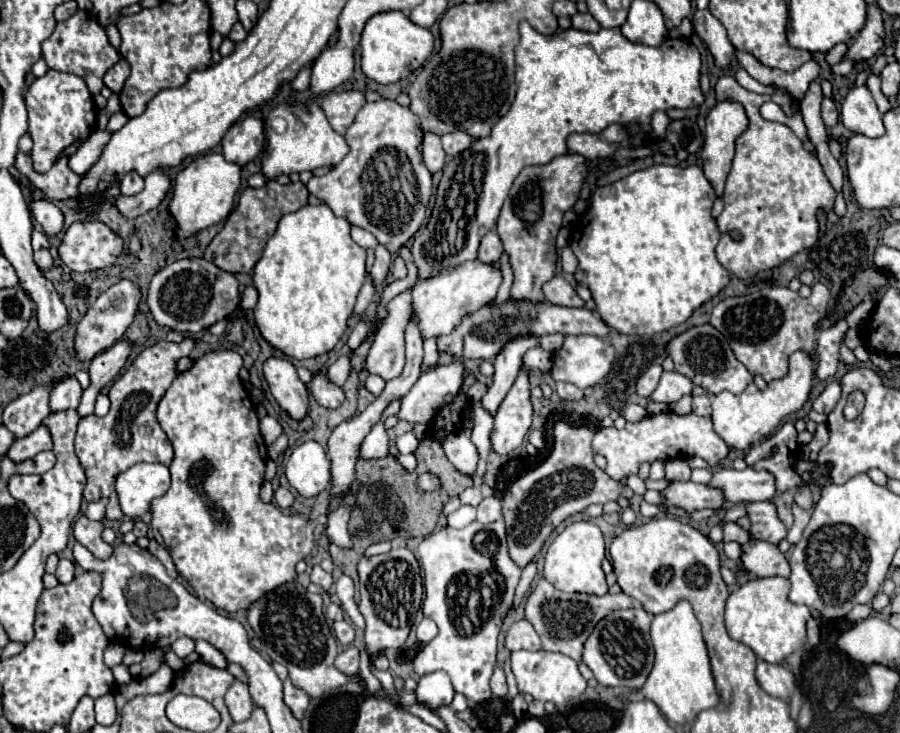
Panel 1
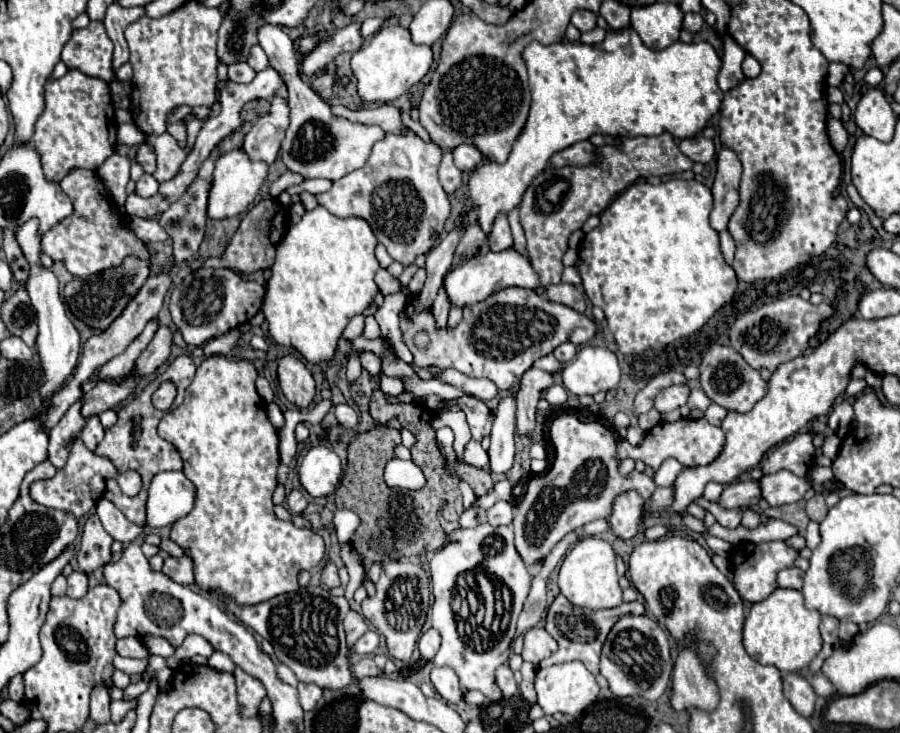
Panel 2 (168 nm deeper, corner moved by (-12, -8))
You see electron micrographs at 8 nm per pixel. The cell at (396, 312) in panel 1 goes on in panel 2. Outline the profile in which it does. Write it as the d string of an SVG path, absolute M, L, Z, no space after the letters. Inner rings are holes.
M456 226L452 232L446 234L444 240L440 240L440 244L436 244L426 254L426 282L418 294L418 304L414 304L414 308L418 308L418 312L422 312L422 308L432 306L434 296L438 294L438 290L444 282L444 276L450 270L450 264L454 260L454 252L456 252L460 238L462 238L462 228Z

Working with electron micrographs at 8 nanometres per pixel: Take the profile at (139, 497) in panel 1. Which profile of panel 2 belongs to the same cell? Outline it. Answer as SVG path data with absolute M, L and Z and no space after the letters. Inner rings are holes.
M160 472L152 478L146 500L146 524L150 528L170 526L194 506L194 484L184 472Z

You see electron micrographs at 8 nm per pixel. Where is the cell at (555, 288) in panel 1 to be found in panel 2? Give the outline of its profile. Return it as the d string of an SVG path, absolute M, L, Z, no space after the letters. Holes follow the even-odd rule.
M554 284L554 286L550 286L546 290L546 296L548 296L548 300L564 304L564 306L576 310L576 312L584 312L586 310L584 294L572 284Z

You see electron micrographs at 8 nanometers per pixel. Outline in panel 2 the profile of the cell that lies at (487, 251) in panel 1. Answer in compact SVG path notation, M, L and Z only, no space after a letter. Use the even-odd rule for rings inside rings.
M500 214L494 220L494 228L490 232L490 250L492 252L502 252L506 248L512 248L512 234L510 234L506 214Z

